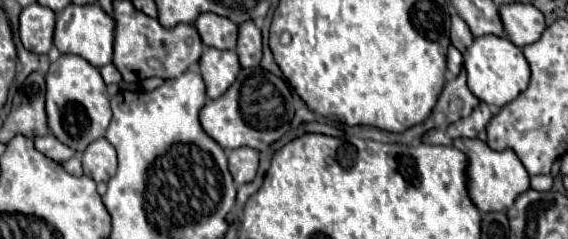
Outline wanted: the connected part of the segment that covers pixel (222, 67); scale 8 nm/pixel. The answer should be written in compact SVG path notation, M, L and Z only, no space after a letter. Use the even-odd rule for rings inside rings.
M206 47L198 65L210 99L220 97L240 73L236 51L220 51L214 47Z

